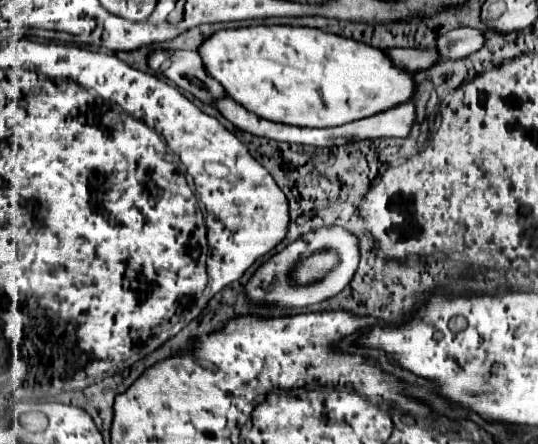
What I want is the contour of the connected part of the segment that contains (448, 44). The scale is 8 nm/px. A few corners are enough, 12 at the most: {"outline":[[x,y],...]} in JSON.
{"outline":[[455,29],[437,37],[441,59],[463,59],[479,51],[477,29]]}

